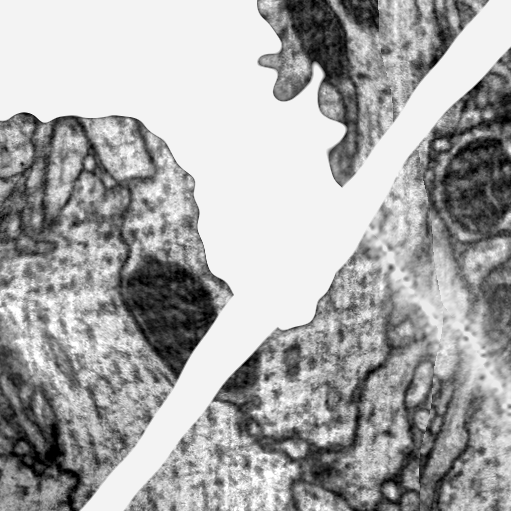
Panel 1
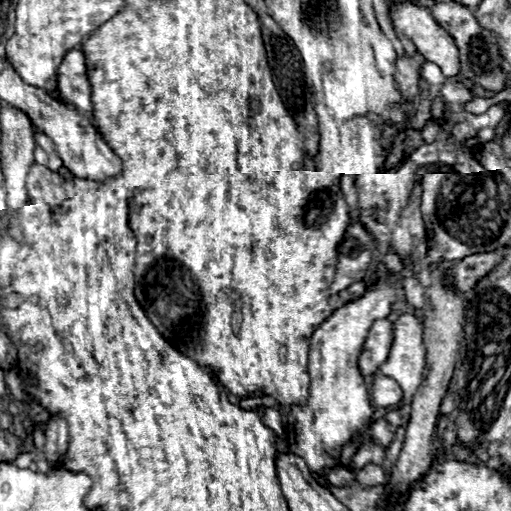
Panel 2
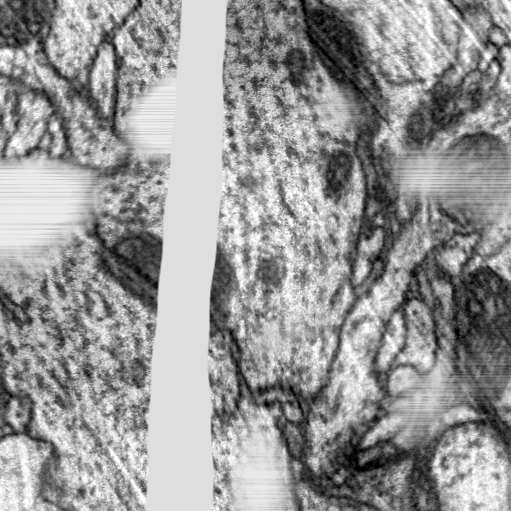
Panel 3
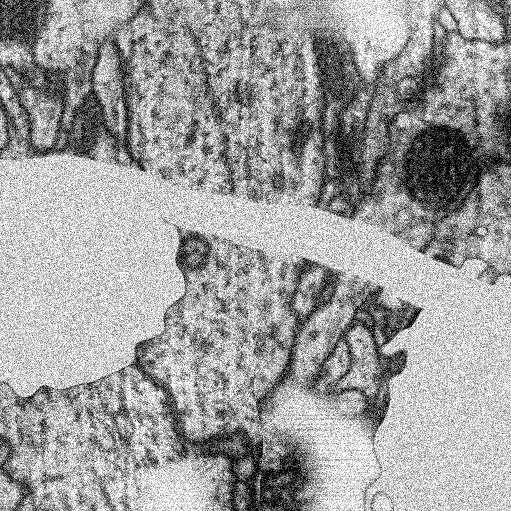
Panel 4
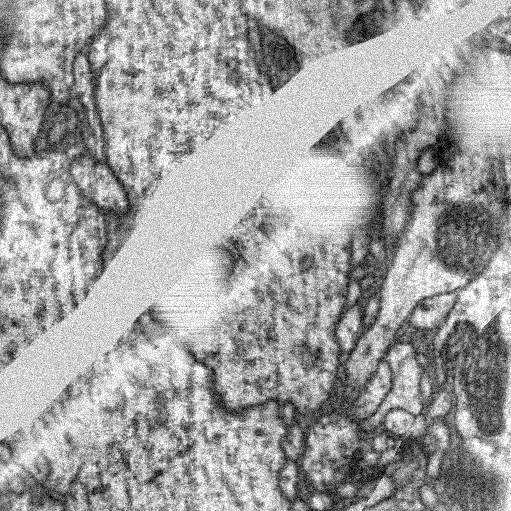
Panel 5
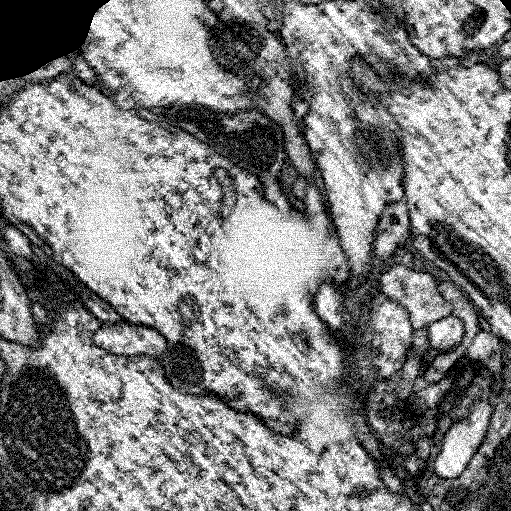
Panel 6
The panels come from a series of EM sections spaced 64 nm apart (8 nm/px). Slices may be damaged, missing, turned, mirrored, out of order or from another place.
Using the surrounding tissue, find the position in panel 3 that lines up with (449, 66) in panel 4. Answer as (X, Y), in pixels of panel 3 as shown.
(496, 76)

